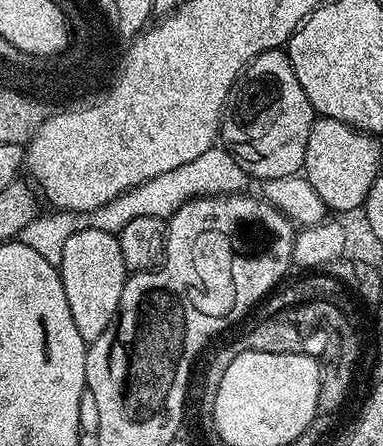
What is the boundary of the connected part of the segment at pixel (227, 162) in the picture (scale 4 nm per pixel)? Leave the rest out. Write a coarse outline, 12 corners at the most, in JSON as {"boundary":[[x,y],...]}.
{"boundary":[[213,146],[89,213],[119,233],[196,196],[243,194],[247,172]]}

